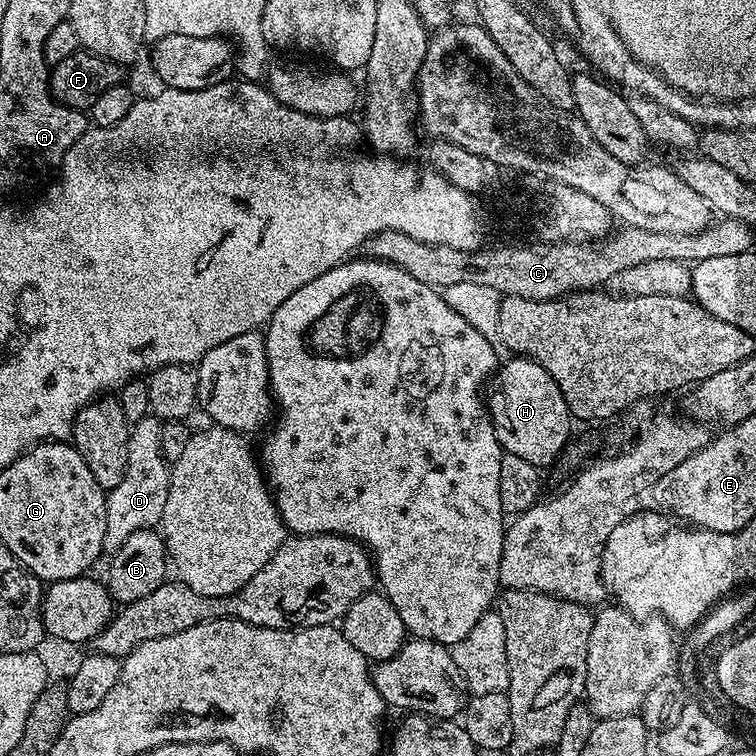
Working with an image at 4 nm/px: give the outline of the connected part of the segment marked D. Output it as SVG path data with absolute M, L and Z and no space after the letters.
M149 414L137 423L140 425L140 436L136 436L136 444L127 444L132 448L127 448L126 472L122 482L107 493L106 529L103 538L105 553L118 551L122 543L138 530L155 527L165 510L171 469L161 453L161 440L156 440L156 436L152 436L152 448L144 448L144 440L148 440L148 432L152 432L152 421L155 418Z

